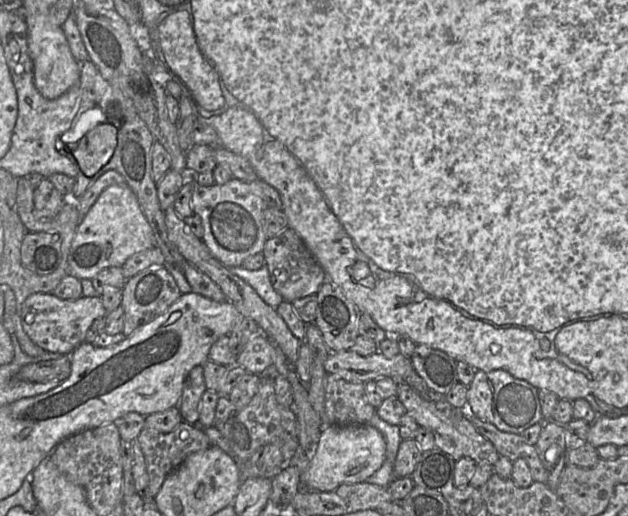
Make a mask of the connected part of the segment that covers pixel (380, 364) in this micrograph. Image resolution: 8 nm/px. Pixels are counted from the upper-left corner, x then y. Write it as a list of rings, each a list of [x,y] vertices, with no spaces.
[[[349,350],[329,352],[324,368],[327,373],[346,381],[363,383],[380,377],[391,377],[398,384],[408,384],[406,377],[415,371],[410,358],[401,353],[387,358],[378,350],[369,356],[360,356]]]

